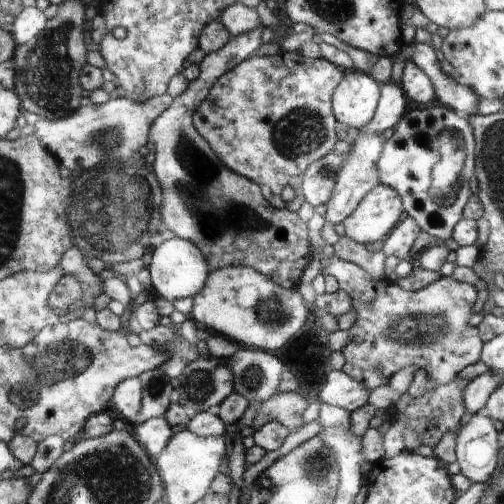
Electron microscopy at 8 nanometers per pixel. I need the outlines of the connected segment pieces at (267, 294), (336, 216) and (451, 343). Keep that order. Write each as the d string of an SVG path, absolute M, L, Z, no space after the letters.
M232 266L212 270L206 288L195 296L192 317L210 330L228 336L240 345L264 352L282 348L308 320L308 308L298 288L286 290L250 266Z
M359 129L356 138L350 142L350 152L346 153L346 158L342 162L340 174L336 176L336 184L334 184L334 192L332 198L326 204L327 211L325 213L325 221L339 224L348 218L348 215L362 202L366 193L379 183L378 170L376 170L376 162L380 158L382 146L384 146L384 138L376 136L376 134L368 134Z
M336 257L330 258L321 270L321 277L327 274L334 276L338 281L339 288L352 298L352 310L356 312L358 318L356 318L354 326L348 330L351 339L341 350L345 358L345 364L341 370L352 380L356 380L366 392L371 393L380 385L388 385L394 374L410 365L426 370L426 374L432 377L434 384L442 386L452 382L454 376L458 372L462 372L466 366L481 360L484 342L482 336L478 336L478 330L466 328L464 332L458 334L458 316L468 318L468 310L474 306L476 296L478 296L472 284L460 284L452 276L441 276L426 288L408 291L385 277L369 277L368 273L360 266L338 260Z

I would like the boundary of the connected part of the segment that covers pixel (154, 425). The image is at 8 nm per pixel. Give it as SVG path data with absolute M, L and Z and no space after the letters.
M166 416L156 417L145 422L137 428L139 442L147 449L147 452L157 460L175 435L172 424Z

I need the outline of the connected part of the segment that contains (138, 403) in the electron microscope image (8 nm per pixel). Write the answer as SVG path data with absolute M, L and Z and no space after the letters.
M142 377L129 378L116 389L111 405L112 410L120 417L134 424L138 420L140 412L142 412L144 389L145 383Z

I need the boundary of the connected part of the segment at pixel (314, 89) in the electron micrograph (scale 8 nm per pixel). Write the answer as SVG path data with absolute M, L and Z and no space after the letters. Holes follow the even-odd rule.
M281 50L273 56L250 56L234 70L227 72L212 89L211 96L195 114L196 128L211 142L212 148L223 158L230 170L257 183L264 198L272 206L298 212L304 200L302 179L314 160L326 156L336 144L336 118L332 114L331 96L346 73L331 62L305 55L301 50ZM290 186L295 196L284 202L282 190Z

